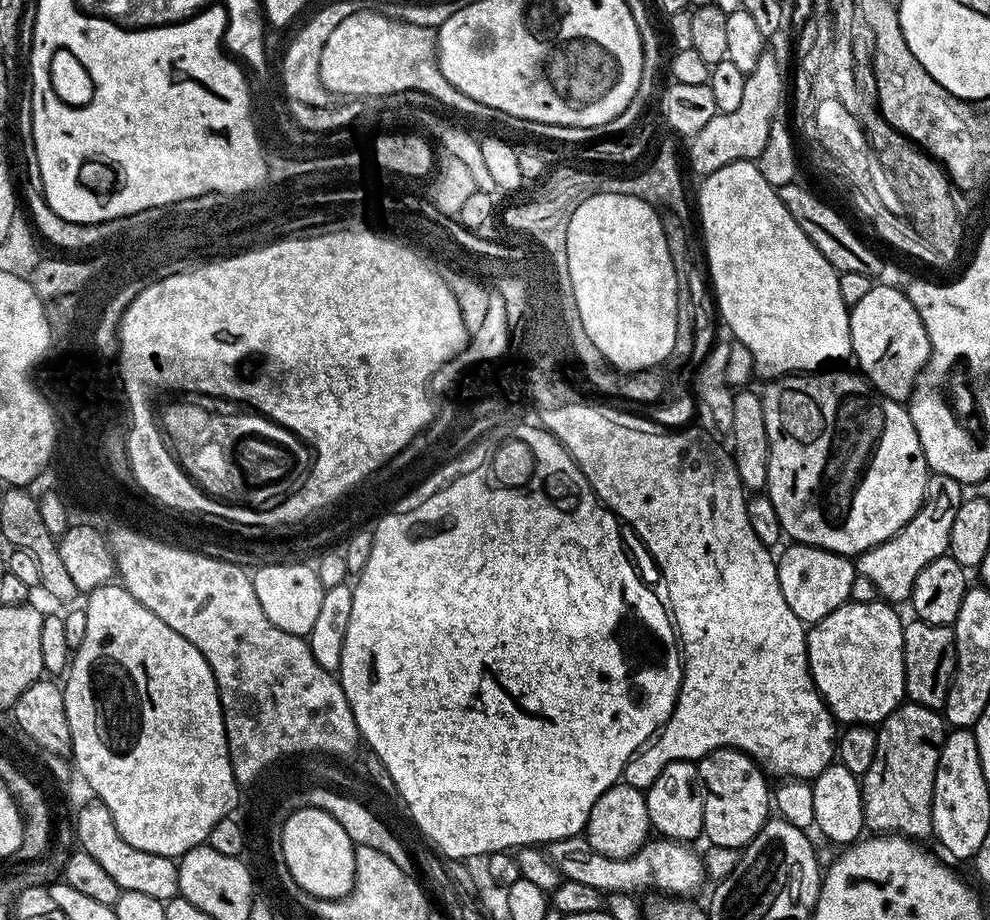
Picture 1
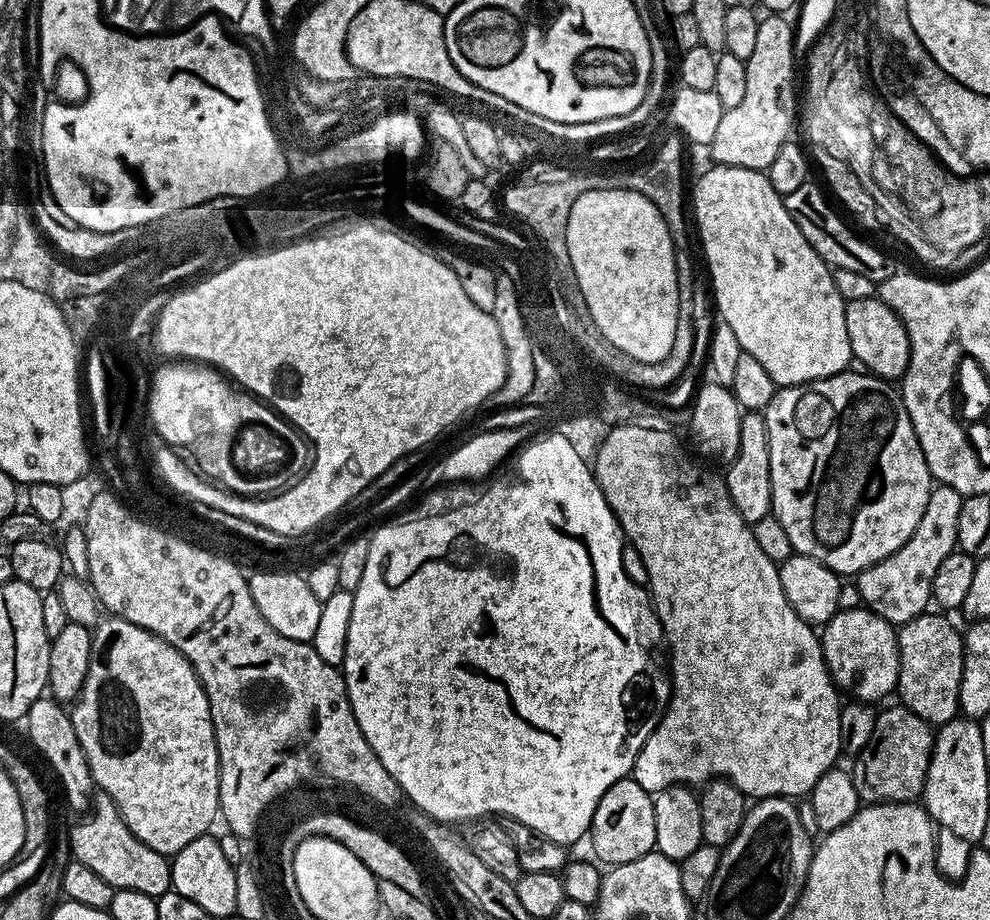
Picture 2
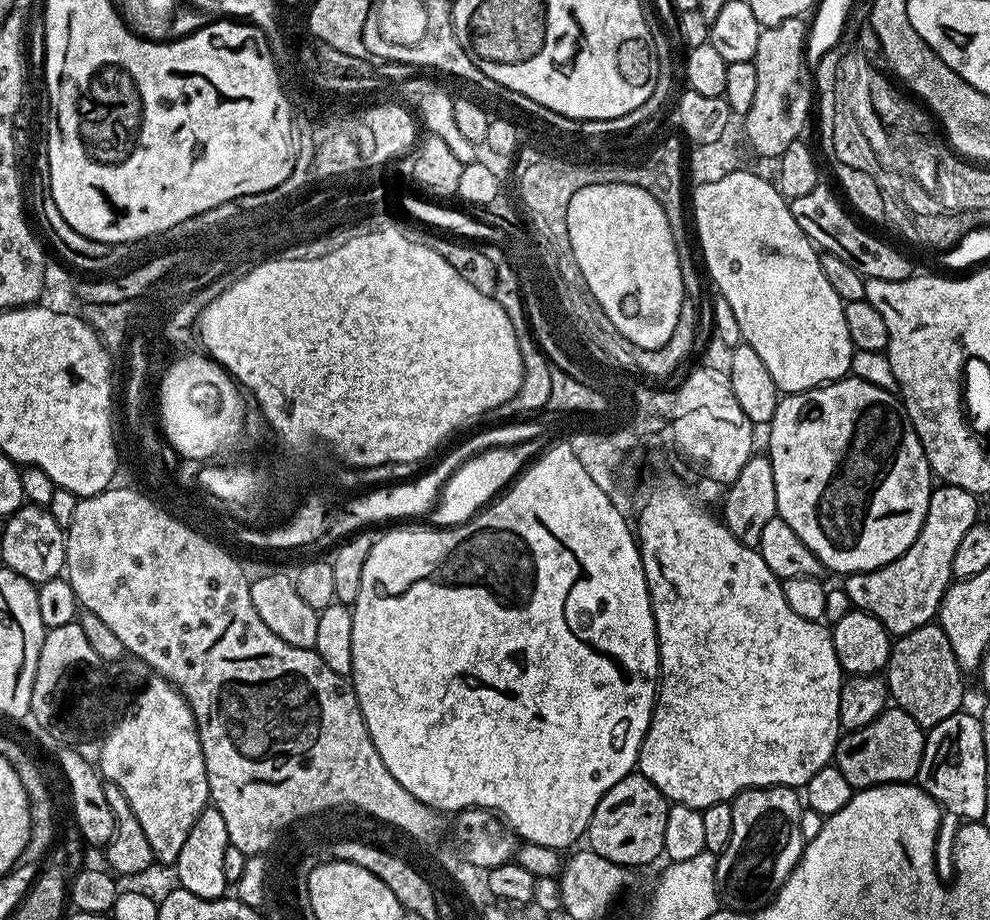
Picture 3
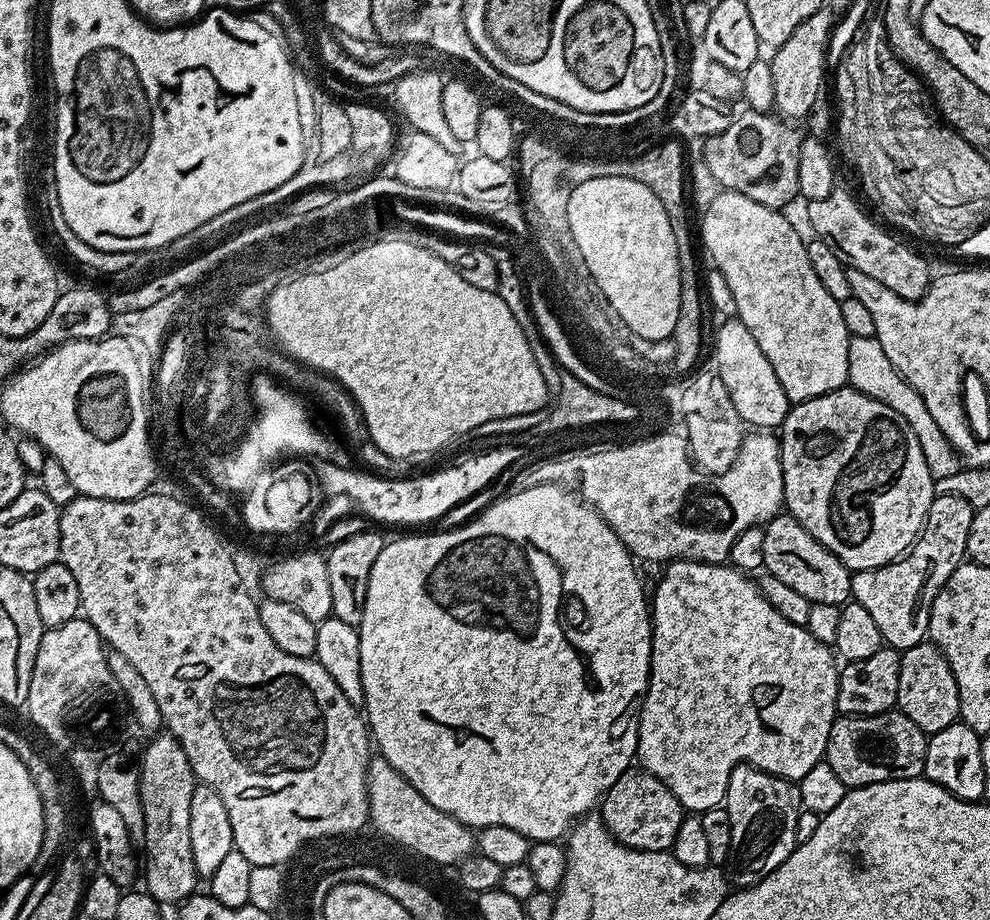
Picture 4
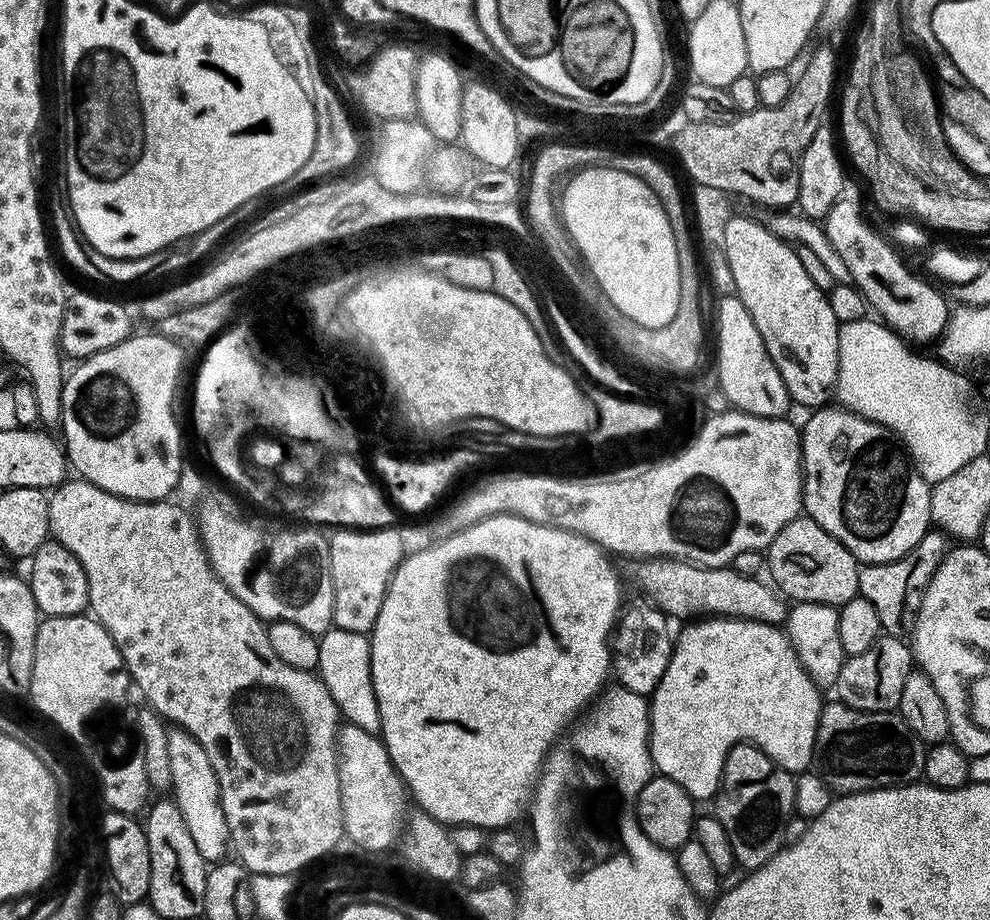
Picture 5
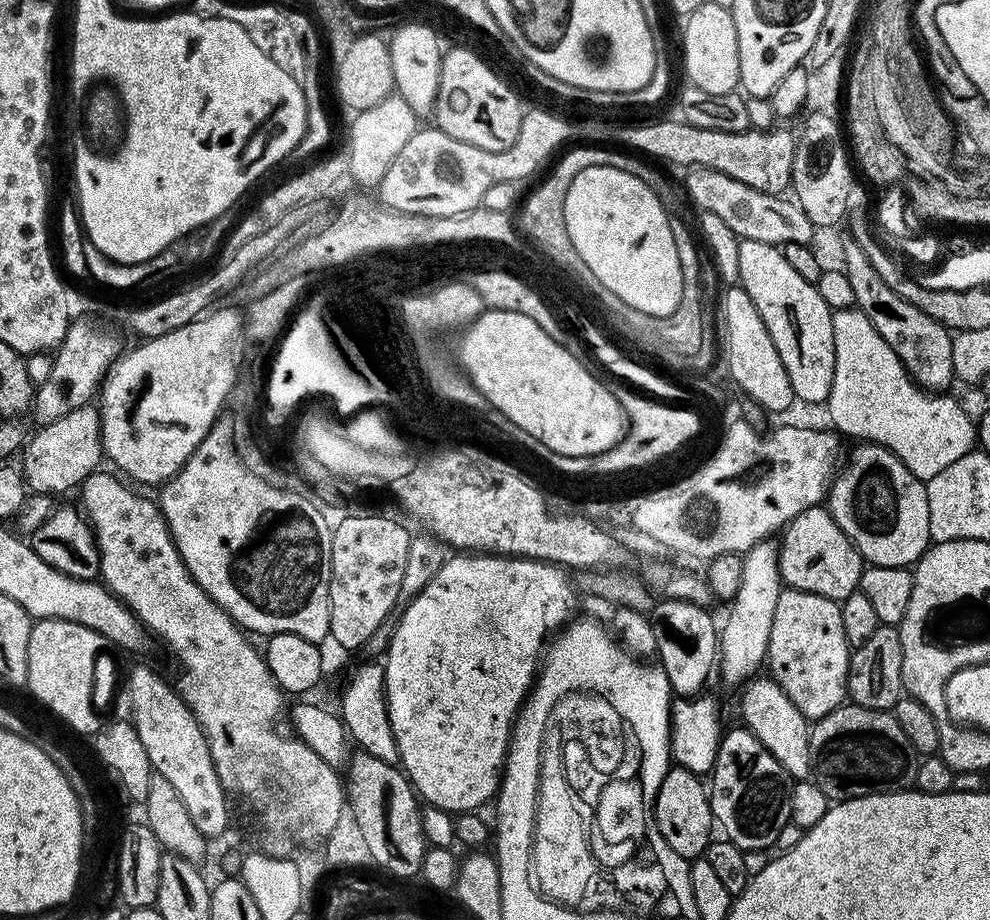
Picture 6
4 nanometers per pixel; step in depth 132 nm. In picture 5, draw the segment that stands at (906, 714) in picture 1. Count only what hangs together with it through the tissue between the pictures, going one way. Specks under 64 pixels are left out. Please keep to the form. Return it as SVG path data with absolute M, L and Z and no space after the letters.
M839 702L825 703L820 709L816 735L815 767L832 788L833 793L852 796L856 792L873 792L879 788L899 788L919 781L924 774L926 746L906 726L896 712L863 712Z

